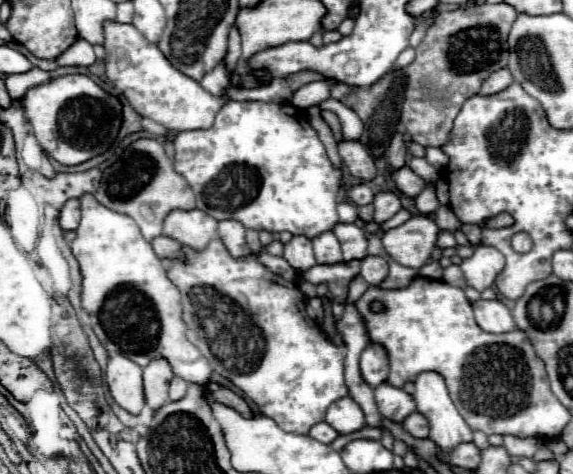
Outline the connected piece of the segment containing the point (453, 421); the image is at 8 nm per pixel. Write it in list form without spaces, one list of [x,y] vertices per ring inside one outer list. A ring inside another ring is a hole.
[[[424,372],[414,380],[414,400],[418,412],[430,422],[430,440],[434,440],[444,452],[452,450],[460,442],[472,440],[472,428],[460,418],[442,374]]]

